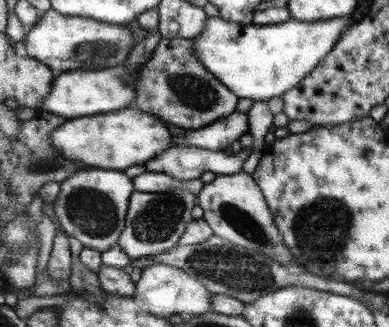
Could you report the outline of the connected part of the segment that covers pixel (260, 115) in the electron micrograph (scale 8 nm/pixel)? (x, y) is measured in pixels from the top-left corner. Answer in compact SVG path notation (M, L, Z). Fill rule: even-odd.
M256 101L246 113L248 118L249 133L253 137L251 152L248 153L243 163L242 172L253 174L258 167L258 162L264 155L270 141L275 140L275 136L268 132L268 128L273 124L274 115L270 113L270 108L266 101Z

